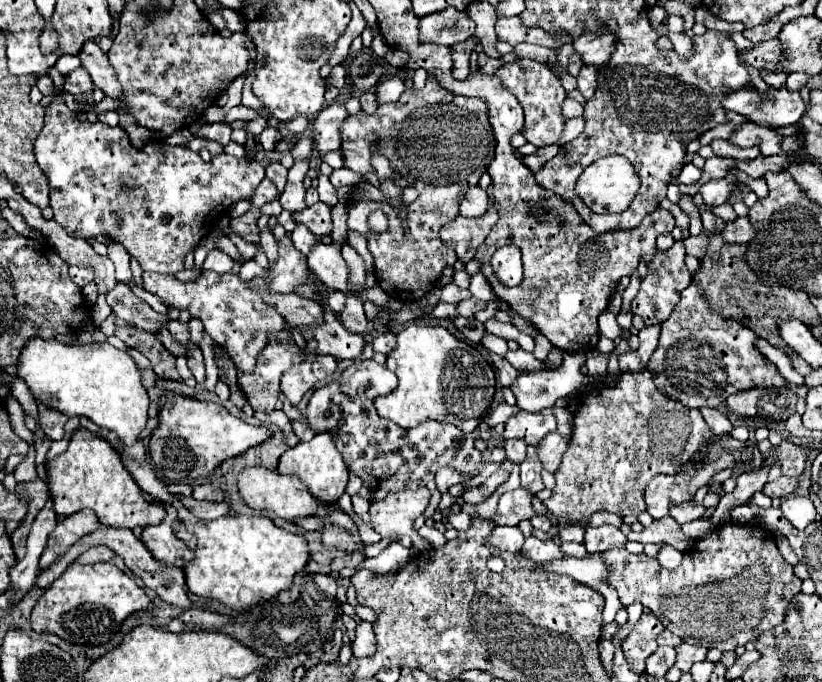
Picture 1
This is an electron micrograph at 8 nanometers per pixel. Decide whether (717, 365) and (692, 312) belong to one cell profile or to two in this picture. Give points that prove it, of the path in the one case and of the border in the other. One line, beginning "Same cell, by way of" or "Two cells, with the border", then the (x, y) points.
Same cell, by way of (716, 349)

